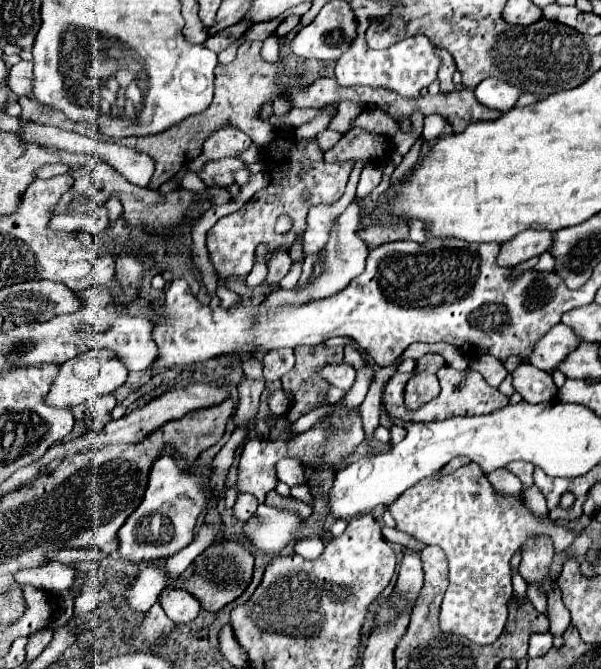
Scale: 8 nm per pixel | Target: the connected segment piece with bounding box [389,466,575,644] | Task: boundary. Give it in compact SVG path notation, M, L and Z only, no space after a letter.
M461 466L453 474L433 472L409 490L405 490L391 506L397 530L407 532L423 544L437 544L449 560L449 588L441 606L441 630L459 634L475 644L493 644L501 636L507 622L507 604L511 600L511 556L533 534L551 536L555 552L565 550L575 534L563 526L555 526L549 516L539 522L531 516L523 500L505 498L493 490L489 480L481 476L481 468Z

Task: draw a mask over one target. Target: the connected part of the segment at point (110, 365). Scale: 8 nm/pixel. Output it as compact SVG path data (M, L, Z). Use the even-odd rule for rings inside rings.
M89 350L85 354L79 354L73 360L67 360L61 364L57 378L53 380L53 386L47 394L45 404L57 406L57 408L75 408L83 402L97 400L103 394L115 392L123 382L127 380L127 368L121 360L115 358L111 350Z

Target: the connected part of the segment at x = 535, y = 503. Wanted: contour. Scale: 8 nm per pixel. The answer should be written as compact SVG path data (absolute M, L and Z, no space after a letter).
M537 486L525 488L523 498L525 498L529 510L533 510L535 516L545 516L545 514L547 514L547 502L545 502L545 496L541 494L541 490L539 490Z

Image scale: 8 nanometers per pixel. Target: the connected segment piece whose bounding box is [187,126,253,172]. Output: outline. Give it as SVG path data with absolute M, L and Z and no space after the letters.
M223 126L219 130L215 130L203 144L203 152L199 158L195 158L193 162L189 162L189 170L197 172L201 170L201 166L209 160L217 160L217 158L225 158L225 156L235 156L243 150L247 150L251 146L251 138L241 132L239 128L233 126Z

